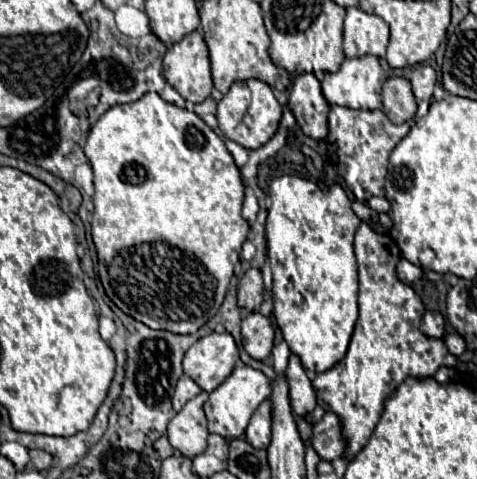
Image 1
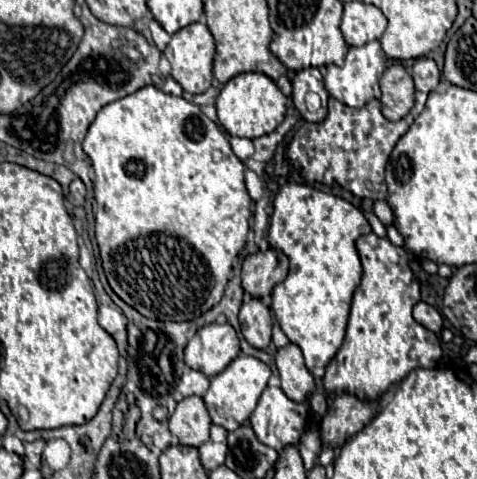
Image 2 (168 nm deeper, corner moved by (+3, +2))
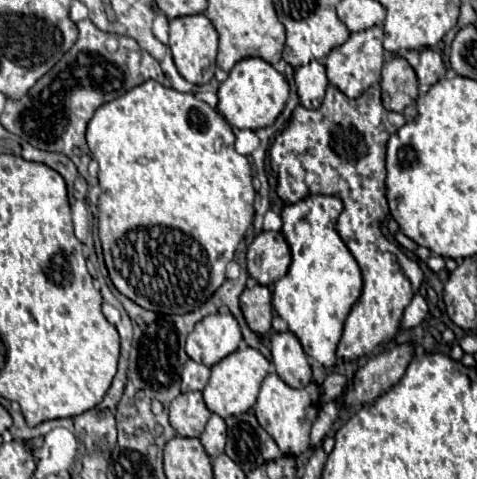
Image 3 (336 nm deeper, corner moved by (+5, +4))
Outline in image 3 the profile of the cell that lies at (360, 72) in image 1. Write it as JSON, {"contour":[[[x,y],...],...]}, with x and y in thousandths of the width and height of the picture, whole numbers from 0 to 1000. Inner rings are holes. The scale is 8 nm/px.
{"contour":[[[778,56],[753,69],[736,69],[736,77],[702,98],[681,127],[690,169],[711,182],[727,203],[744,207],[765,194],[782,173],[799,169],[799,140],[803,140],[803,56]]]}

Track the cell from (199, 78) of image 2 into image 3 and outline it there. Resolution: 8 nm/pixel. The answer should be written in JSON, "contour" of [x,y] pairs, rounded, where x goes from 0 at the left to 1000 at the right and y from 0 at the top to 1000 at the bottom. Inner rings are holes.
{"contour":[[[392,31],[392,35],[367,35],[358,40],[358,65],[354,65],[354,98],[363,106],[367,136],[384,165],[409,177],[438,173],[451,157],[451,119],[455,119],[455,65],[447,48],[426,31]]]}

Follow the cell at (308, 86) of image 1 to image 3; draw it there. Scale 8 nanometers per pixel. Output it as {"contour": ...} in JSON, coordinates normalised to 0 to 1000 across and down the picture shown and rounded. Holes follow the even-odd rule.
{"contour":[[[652,127],[648,136],[627,140],[618,148],[618,173],[631,219],[644,228],[669,228],[690,173],[681,157],[681,136],[673,136],[669,127]]]}

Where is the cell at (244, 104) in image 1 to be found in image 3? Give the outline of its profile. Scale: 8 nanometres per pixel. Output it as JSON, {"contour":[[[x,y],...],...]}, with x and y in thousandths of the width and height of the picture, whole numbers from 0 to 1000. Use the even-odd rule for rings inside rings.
{"contour":[[[514,119],[480,148],[480,161],[463,173],[455,198],[455,228],[488,265],[539,273],[547,265],[572,261],[572,253],[585,244],[606,207],[606,173],[597,157],[589,157],[568,132],[551,127],[547,119]]]}

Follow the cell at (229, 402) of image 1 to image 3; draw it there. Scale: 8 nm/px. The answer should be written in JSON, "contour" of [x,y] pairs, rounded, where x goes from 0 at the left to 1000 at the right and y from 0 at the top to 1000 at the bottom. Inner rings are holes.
{"contour":[[[501,724],[497,733],[488,733],[484,741],[476,741],[455,762],[442,766],[442,787],[426,816],[434,854],[463,871],[518,862],[535,846],[543,808],[560,779],[564,779],[564,754],[551,745],[547,733],[539,733],[530,724]]]}

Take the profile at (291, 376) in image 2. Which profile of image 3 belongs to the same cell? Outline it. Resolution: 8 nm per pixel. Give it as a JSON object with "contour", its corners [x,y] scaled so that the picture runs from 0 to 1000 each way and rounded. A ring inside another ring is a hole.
{"contour":[[[610,691],[568,699],[568,741],[581,783],[610,808],[639,808],[652,795],[652,766],[627,708]]]}

